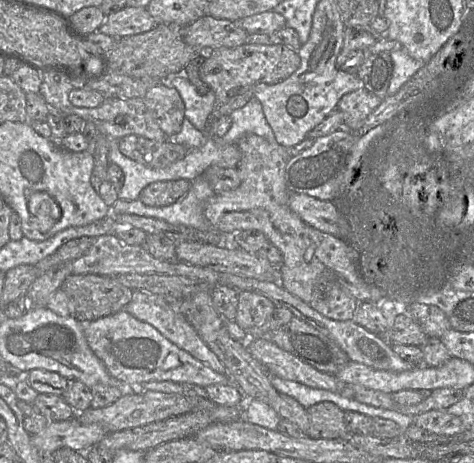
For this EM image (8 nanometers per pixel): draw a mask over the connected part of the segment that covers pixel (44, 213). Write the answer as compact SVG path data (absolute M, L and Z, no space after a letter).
M45 192L32 193L27 205L31 224L42 233L48 232L62 214L58 203Z

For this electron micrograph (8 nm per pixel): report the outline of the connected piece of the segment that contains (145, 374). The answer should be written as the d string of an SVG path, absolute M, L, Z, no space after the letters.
M124 309L83 324L84 334L91 350L109 373L125 384L138 387L149 381L173 381L197 384L204 388L213 384L235 385L227 374L214 371L176 346L152 325L135 318Z

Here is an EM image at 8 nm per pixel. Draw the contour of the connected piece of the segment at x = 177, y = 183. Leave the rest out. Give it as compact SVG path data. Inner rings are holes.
M185 179L154 182L141 191L139 200L147 206L168 206L182 198L190 187L191 182Z

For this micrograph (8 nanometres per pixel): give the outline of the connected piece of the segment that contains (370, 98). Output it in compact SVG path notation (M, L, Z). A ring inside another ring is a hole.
M365 88L345 94L337 104L337 109L343 113L345 128L357 130L363 125L367 116L377 108L383 99L370 93Z

